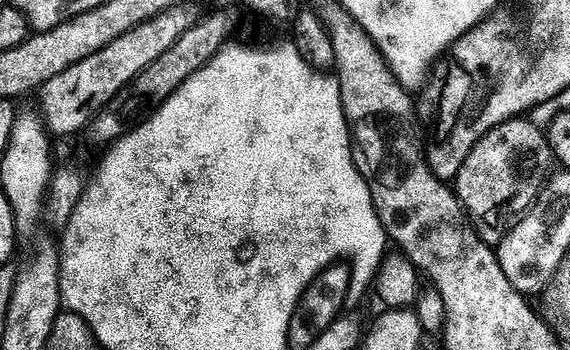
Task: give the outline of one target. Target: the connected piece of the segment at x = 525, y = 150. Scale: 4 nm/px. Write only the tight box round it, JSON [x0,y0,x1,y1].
[454,117,554,244]

